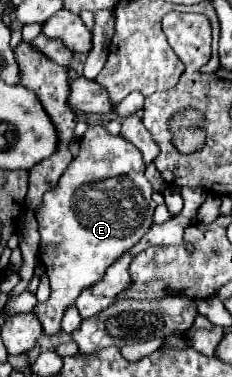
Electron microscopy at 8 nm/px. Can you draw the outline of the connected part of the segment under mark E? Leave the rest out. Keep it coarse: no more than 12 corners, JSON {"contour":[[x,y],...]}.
{"contour":[[89,125],[35,213],[49,337],[149,231],[139,149]]}

